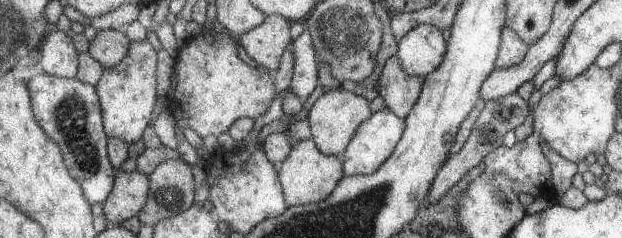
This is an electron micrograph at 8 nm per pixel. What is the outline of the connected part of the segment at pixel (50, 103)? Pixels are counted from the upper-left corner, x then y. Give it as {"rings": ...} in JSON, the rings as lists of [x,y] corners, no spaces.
{"rings":[[[47,74],[32,77],[32,79],[27,82],[28,87],[30,82],[32,83],[32,104],[35,116],[38,118],[38,123],[41,125],[43,131],[47,133],[47,136],[50,136],[51,139],[60,147],[66,168],[68,169],[70,176],[74,177],[74,179],[82,185],[83,195],[86,197],[88,203],[96,204],[96,209],[98,209],[99,206],[107,201],[108,195],[111,194],[111,191],[114,189],[115,175],[117,171],[114,165],[111,164],[110,157],[107,155],[108,136],[107,133],[104,132],[104,127],[102,127],[103,113],[100,113],[101,104],[99,103],[99,95],[96,92],[95,87],[91,84],[84,84],[82,81],[75,78],[60,78]]]}

